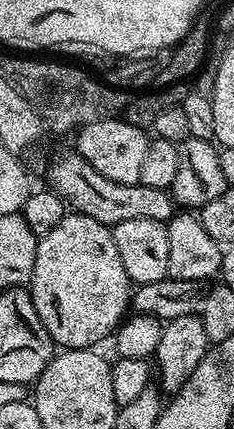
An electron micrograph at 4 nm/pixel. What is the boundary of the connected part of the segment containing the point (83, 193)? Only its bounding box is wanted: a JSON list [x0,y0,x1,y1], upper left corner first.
[50,150,176,226]

